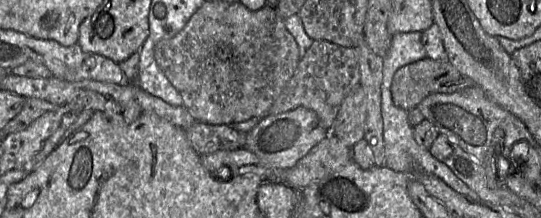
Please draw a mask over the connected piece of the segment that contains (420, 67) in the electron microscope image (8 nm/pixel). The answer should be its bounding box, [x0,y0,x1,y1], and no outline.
[391,58,476,112]

